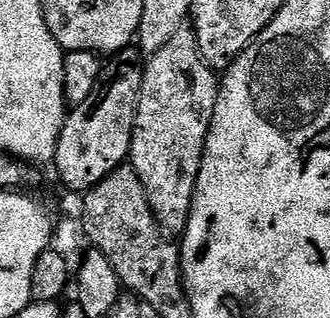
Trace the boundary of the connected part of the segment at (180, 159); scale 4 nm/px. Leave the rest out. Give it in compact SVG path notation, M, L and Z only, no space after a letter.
M192 27L175 30L163 50L145 60L128 163L139 174L162 233L177 238L189 224L205 143L215 114L219 76L201 56Z

